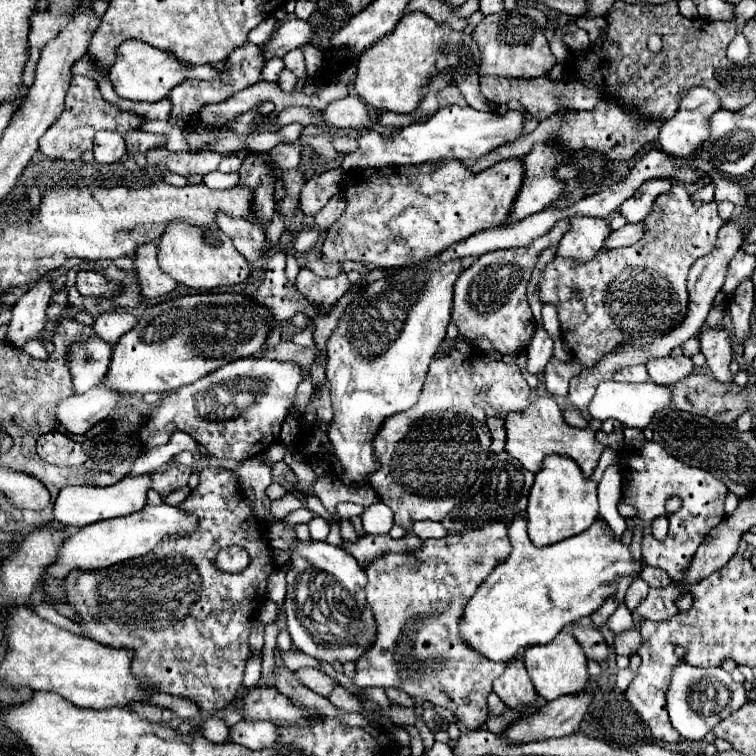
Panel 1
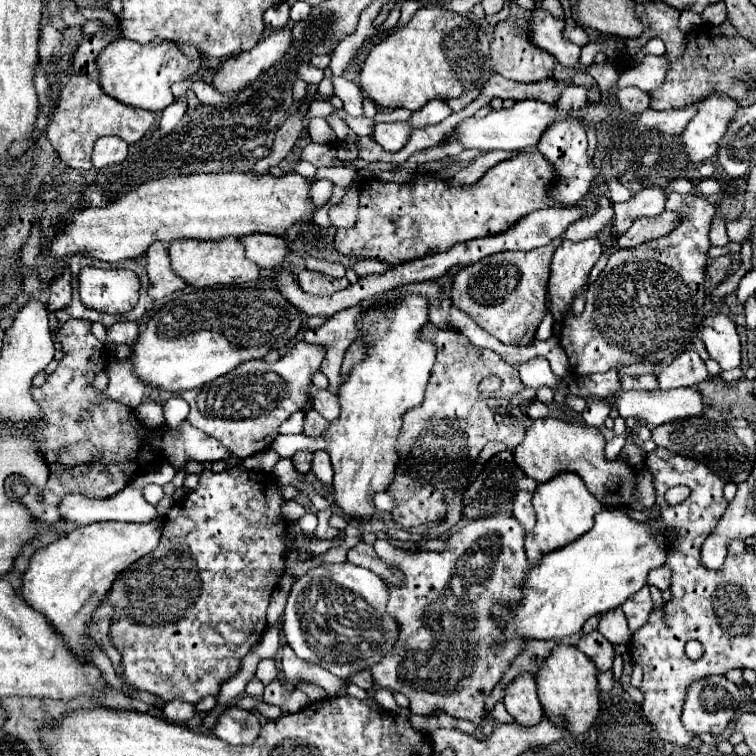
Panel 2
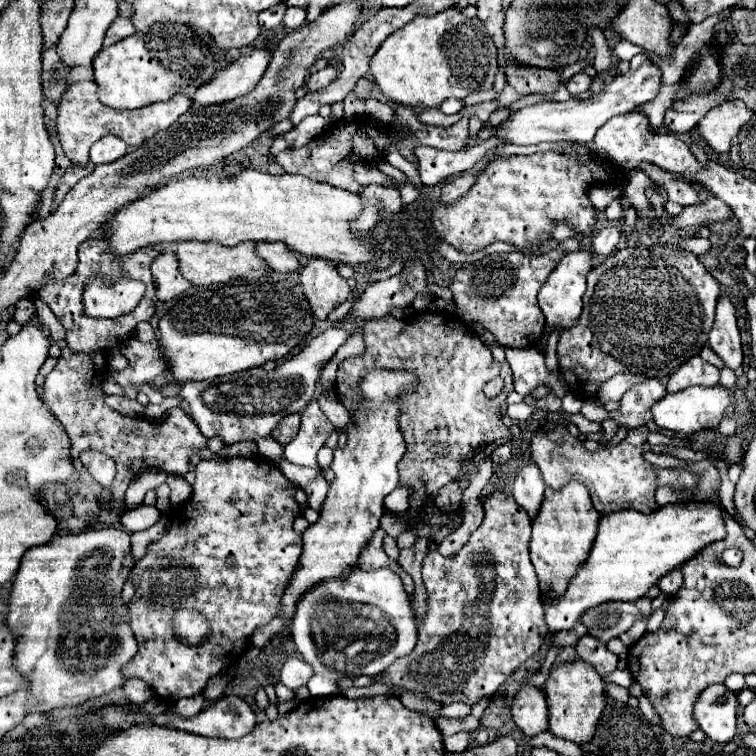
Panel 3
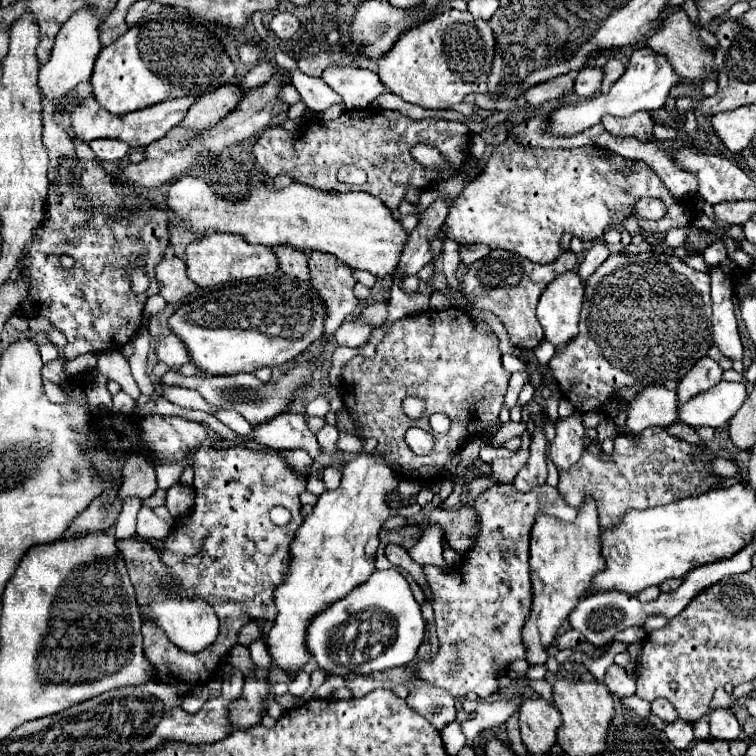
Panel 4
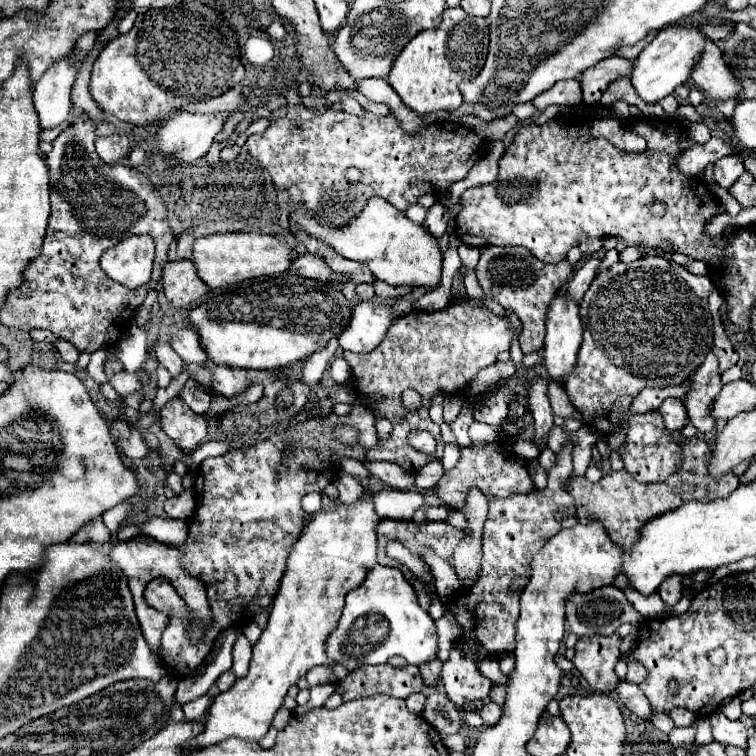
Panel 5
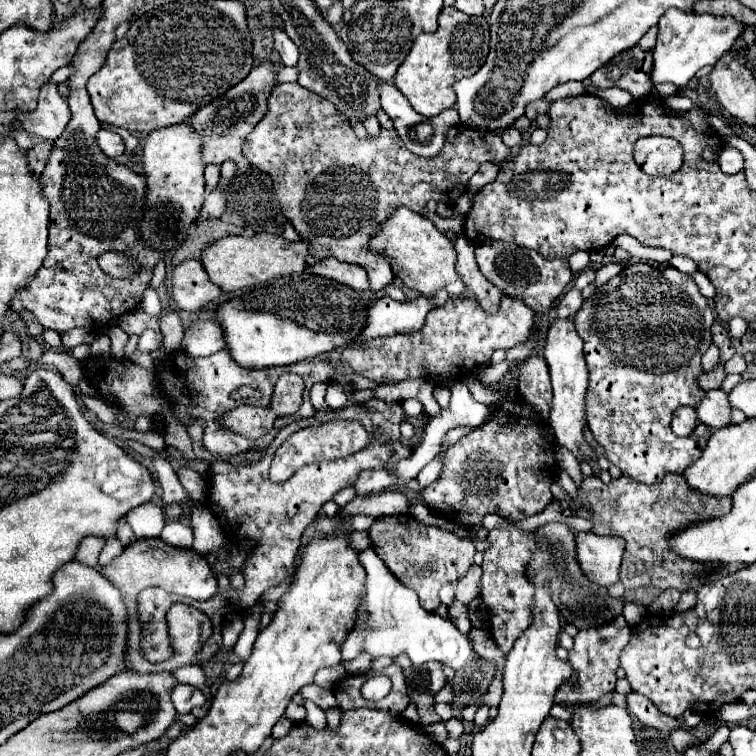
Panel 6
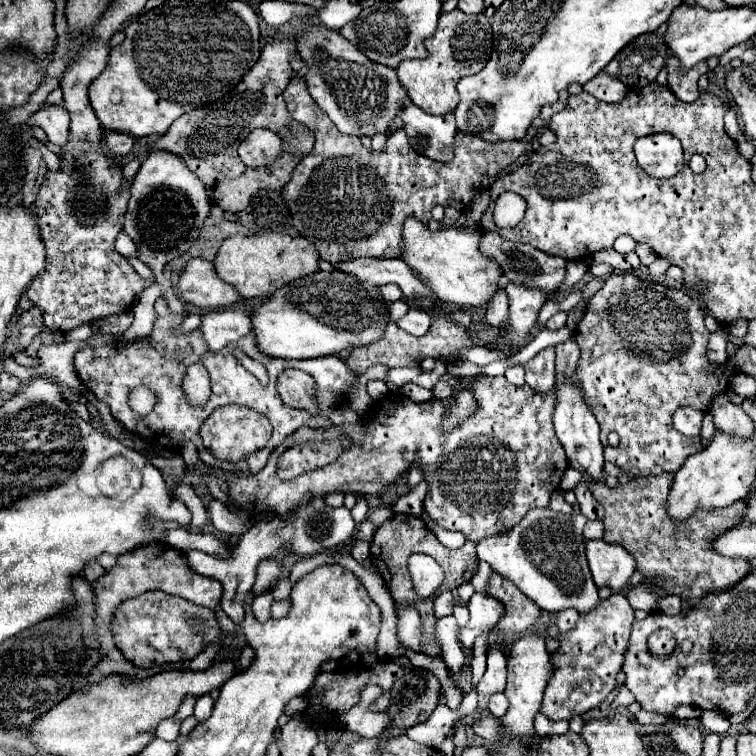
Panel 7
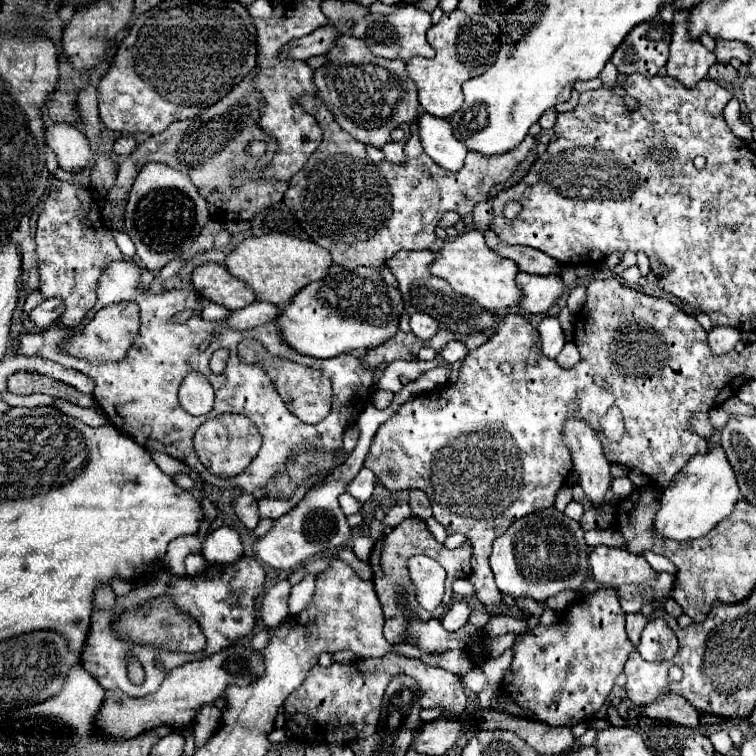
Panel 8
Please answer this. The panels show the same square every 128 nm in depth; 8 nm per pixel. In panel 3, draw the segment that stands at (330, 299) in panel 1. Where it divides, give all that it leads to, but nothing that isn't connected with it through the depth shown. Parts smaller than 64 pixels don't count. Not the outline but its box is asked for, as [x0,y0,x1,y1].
[300,258,350,320]

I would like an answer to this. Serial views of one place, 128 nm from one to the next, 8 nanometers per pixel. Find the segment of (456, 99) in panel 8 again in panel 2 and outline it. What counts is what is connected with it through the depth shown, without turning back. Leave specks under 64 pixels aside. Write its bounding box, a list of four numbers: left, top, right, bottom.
[360,6,492,112]

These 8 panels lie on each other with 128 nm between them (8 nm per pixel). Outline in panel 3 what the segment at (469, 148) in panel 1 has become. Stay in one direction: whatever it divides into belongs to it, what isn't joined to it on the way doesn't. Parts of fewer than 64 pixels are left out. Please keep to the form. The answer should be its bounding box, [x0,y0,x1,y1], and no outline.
[496,54,662,144]

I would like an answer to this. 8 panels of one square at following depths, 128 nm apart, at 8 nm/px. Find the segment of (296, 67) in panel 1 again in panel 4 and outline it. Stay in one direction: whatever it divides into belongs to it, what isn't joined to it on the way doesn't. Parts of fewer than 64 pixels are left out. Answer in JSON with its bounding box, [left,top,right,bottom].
[322,68,386,110]

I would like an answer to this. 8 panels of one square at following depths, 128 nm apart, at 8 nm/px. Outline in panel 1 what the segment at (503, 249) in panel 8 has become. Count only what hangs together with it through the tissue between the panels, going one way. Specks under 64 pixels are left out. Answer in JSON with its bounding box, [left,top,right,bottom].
[452,220,570,354]

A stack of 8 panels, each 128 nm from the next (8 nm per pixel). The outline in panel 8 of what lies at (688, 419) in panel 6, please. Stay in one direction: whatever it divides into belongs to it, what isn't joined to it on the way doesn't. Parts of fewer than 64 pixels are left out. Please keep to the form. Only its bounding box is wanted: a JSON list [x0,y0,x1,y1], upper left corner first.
[692,412,714,438]

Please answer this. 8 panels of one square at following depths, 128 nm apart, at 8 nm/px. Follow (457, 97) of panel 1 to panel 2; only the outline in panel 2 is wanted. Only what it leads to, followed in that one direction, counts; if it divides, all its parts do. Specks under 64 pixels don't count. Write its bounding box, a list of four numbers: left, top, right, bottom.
[446,90,480,112]

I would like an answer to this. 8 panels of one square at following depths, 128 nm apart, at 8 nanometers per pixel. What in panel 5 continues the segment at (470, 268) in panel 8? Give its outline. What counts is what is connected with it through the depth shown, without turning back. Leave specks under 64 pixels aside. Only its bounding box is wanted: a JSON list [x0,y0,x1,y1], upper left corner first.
[290,198,442,288]

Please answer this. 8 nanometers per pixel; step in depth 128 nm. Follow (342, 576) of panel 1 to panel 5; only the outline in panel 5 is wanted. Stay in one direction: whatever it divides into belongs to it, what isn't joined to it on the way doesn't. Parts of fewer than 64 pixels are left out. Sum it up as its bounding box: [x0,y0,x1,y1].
[328,564,438,670]

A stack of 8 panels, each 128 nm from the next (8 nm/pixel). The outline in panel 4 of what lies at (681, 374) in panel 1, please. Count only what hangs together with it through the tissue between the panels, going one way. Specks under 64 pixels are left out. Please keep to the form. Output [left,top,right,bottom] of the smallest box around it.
[678,356,722,404]

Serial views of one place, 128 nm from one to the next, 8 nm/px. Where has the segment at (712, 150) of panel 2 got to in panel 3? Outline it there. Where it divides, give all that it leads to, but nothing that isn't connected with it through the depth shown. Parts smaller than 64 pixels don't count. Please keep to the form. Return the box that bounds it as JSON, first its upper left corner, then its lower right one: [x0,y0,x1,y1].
[696,100,754,152]

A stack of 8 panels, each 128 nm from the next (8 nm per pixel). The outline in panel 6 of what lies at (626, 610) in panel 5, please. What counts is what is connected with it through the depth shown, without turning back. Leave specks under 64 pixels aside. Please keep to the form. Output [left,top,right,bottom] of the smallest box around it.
[526,522,622,630]

